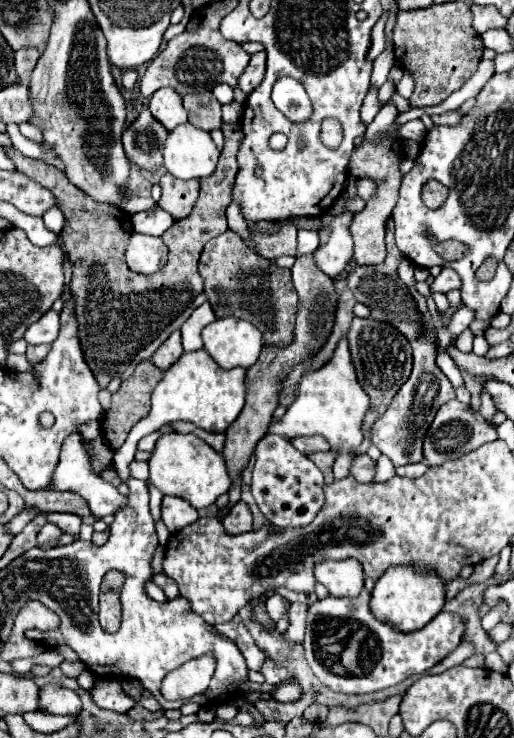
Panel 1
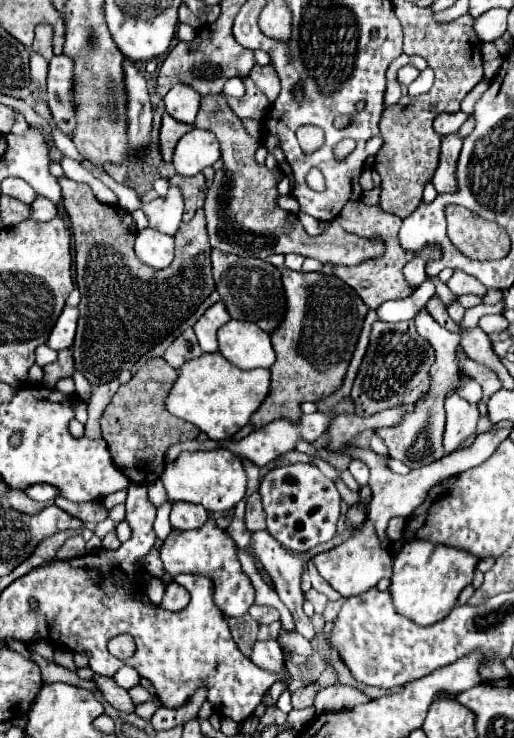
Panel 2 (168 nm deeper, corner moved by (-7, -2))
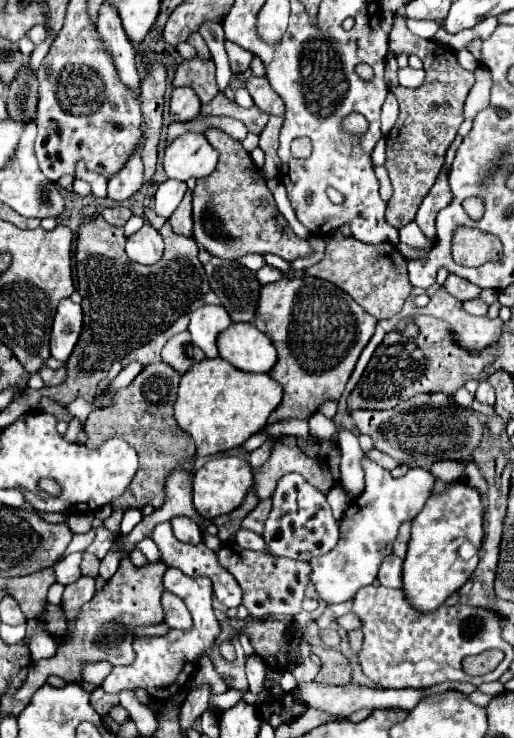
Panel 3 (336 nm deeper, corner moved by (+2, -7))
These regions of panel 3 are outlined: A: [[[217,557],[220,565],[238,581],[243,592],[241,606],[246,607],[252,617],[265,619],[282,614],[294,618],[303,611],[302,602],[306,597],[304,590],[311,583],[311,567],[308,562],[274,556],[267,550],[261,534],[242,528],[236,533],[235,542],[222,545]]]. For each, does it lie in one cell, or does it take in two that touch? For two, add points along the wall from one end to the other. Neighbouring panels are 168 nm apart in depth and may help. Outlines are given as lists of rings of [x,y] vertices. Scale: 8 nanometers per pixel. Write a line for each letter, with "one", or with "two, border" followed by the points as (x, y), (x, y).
A: two, border (235, 541), (243, 548), (267, 551)

